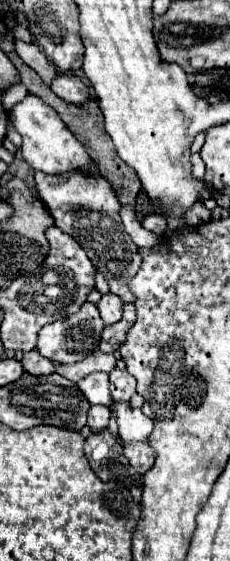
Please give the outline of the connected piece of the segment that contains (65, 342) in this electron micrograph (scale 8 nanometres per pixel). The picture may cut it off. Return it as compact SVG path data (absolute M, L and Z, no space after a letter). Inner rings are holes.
M84 302L76 314L72 314L72 316L68 316L64 320L46 324L38 332L36 350L44 358L48 358L52 362L58 362L58 364L74 364L74 362L84 360L88 354L92 354L98 348L102 328L104 328L104 324L102 324L102 318L98 314L98 308L94 304L90 304L90 302Z

